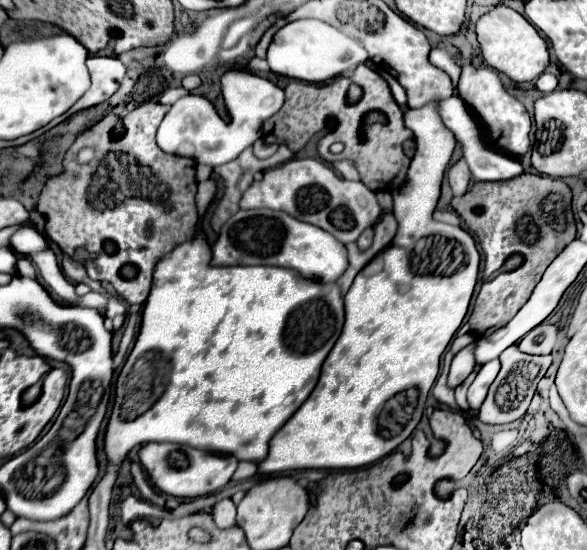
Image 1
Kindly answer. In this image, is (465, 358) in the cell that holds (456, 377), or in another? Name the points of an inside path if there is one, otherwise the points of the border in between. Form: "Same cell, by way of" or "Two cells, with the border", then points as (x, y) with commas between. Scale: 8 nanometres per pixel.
Same cell, by way of (459, 368)

